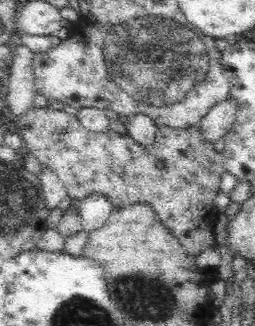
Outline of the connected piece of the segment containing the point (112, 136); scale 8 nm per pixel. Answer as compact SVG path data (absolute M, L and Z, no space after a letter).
M51 106L31 107L16 120L24 152L35 156L41 165L51 169L63 181L68 196L80 201L91 193L104 194L109 202L120 206L135 203L147 203L157 212L157 217L185 247L190 255L199 256L200 252L217 246L214 226L218 215L215 196L219 194L221 174L225 172L222 153L216 152L214 143L204 138L201 123L177 129L167 125L158 126L157 136L150 145L136 142L129 134L122 136L112 129L105 132L92 132L81 121L65 111L55 110Z

